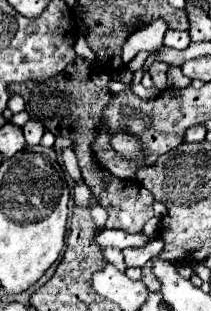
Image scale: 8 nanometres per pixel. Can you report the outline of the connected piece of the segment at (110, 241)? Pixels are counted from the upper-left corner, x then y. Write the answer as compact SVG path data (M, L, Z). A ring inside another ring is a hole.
M104 229L102 233L98 233L96 243L100 247L116 247L116 249L126 249L126 247L144 247L146 243L150 243L154 239L154 235L144 235L144 233L136 233L136 235L128 235L124 231L110 231Z

